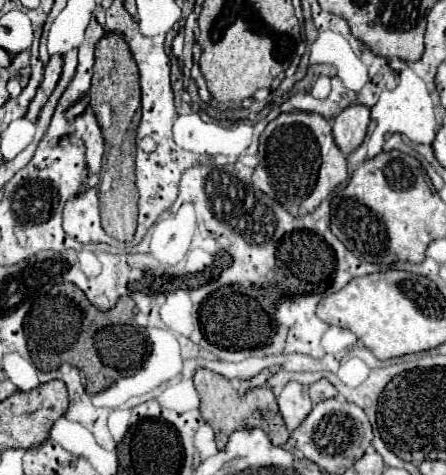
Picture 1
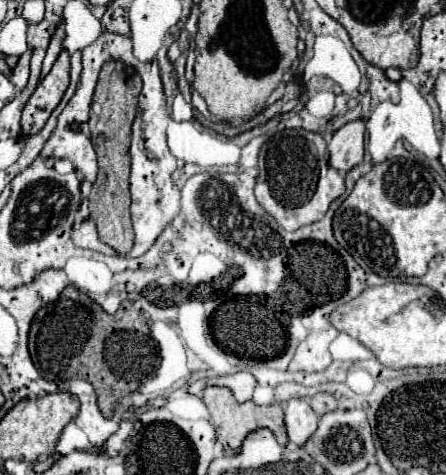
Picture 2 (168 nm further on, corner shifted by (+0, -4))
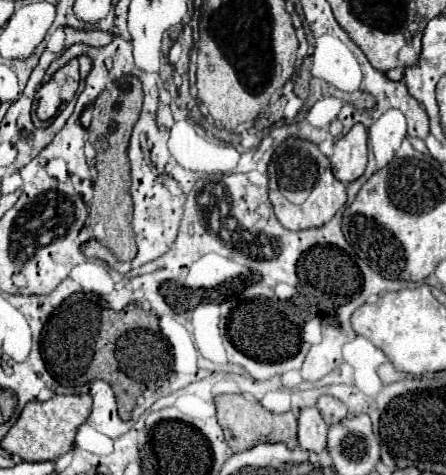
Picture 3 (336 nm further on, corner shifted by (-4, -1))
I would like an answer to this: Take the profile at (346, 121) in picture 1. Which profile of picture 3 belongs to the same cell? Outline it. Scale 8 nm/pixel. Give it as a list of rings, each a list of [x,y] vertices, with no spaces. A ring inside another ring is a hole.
[[[356,124],[348,134],[338,138],[334,144],[334,156],[332,156],[334,176],[344,184],[358,180],[366,170],[366,160],[368,160],[366,156],[368,156],[366,128],[362,124]]]

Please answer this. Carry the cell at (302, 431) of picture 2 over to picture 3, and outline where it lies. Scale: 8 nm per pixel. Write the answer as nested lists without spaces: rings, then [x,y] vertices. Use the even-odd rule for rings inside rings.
[[[304,408],[298,418],[298,446],[320,454],[326,450],[326,434],[328,426],[322,420],[318,408]]]

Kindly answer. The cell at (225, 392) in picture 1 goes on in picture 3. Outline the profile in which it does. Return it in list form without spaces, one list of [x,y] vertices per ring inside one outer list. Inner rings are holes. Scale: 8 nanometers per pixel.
[[[222,394],[216,396],[216,408],[218,408],[218,422],[224,430],[226,442],[234,452],[244,452],[248,448],[254,448],[262,442],[282,442],[290,450],[298,446],[296,442],[296,430],[298,420],[292,412],[286,414],[272,414],[266,408],[262,408],[258,402],[250,402],[240,394]]]

